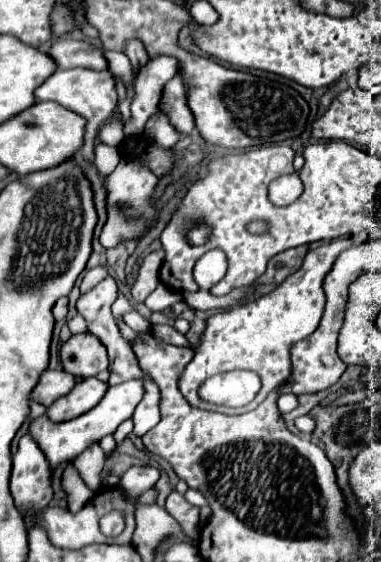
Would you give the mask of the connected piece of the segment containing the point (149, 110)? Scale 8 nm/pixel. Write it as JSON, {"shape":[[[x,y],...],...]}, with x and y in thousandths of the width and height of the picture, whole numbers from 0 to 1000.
{"shape":[[[415,100],[399,103],[362,132],[357,139],[357,171],[346,178],[346,214],[373,214],[373,231],[378,221],[394,206],[415,199],[415,181],[425,174],[430,149],[462,135],[472,125],[472,110],[451,100]]]}

